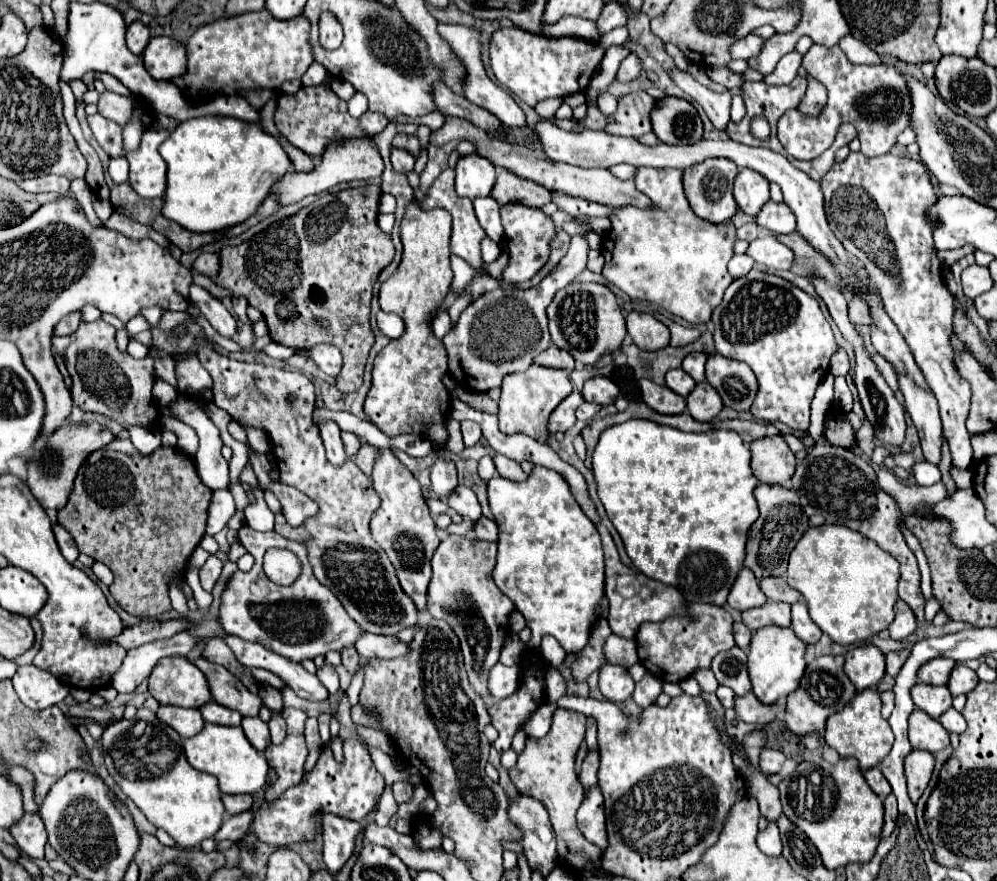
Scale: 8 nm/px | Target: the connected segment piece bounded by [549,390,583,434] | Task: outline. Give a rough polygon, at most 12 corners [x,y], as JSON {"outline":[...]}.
{"outline":[[573,390],[549,418],[549,432],[567,432],[583,404]]}

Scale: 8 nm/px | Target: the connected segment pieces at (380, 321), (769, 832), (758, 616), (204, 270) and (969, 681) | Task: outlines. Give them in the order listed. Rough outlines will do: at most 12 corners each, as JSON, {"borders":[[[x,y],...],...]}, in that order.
{"borders":[[[377,312],[377,328],[397,338],[403,332],[403,320]],[[775,822],[759,832],[757,844],[767,856],[781,854]],[[767,602],[745,610],[751,632],[771,624],[789,628],[791,606]],[[199,254],[193,270],[209,278],[217,276],[217,254]],[[957,664],[949,676],[951,696],[969,694],[979,678],[975,670]]]}

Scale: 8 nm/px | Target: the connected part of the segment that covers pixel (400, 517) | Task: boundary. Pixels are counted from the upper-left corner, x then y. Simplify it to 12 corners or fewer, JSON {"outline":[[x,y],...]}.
{"outline":[[389,448],[371,478],[373,538],[421,610],[439,542],[419,482]]}

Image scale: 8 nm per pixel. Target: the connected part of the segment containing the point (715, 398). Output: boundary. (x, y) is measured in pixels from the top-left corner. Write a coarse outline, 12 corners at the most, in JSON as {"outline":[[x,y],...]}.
{"outline":[[699,382],[687,396],[697,422],[711,422],[723,408],[713,386]]}

